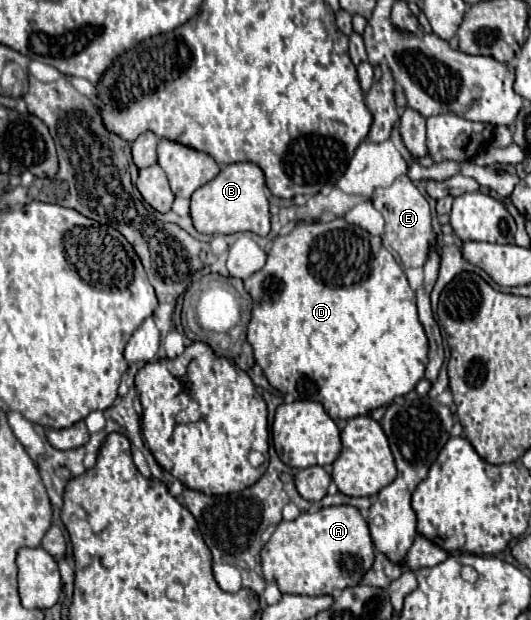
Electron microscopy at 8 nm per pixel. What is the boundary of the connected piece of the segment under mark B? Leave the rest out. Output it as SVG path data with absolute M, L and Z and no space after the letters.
M254 163L224 165L222 171L212 181L208 181L206 185L202 185L192 193L190 217L198 233L216 235L216 233L250 231L260 237L266 237L270 231L270 213L262 169Z

